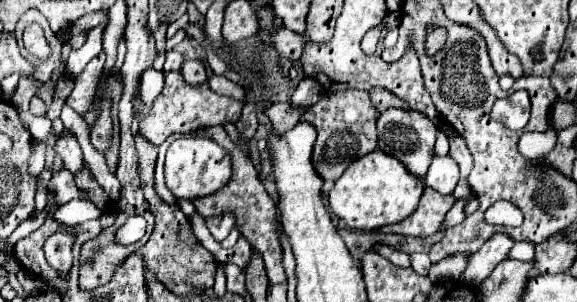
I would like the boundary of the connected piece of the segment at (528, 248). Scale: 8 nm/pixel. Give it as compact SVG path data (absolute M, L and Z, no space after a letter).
M517 241L509 253L511 259L521 259L521 261L531 261L533 259L535 245L531 241Z

